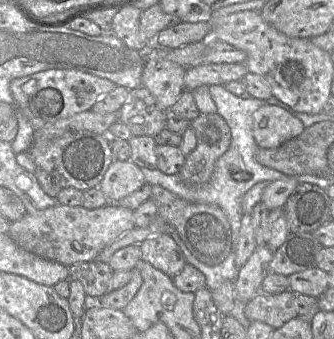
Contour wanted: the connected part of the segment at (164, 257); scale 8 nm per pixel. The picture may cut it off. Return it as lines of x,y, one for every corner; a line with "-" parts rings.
168,232
146,239
140,244
142,261
173,278
187,264
185,257

